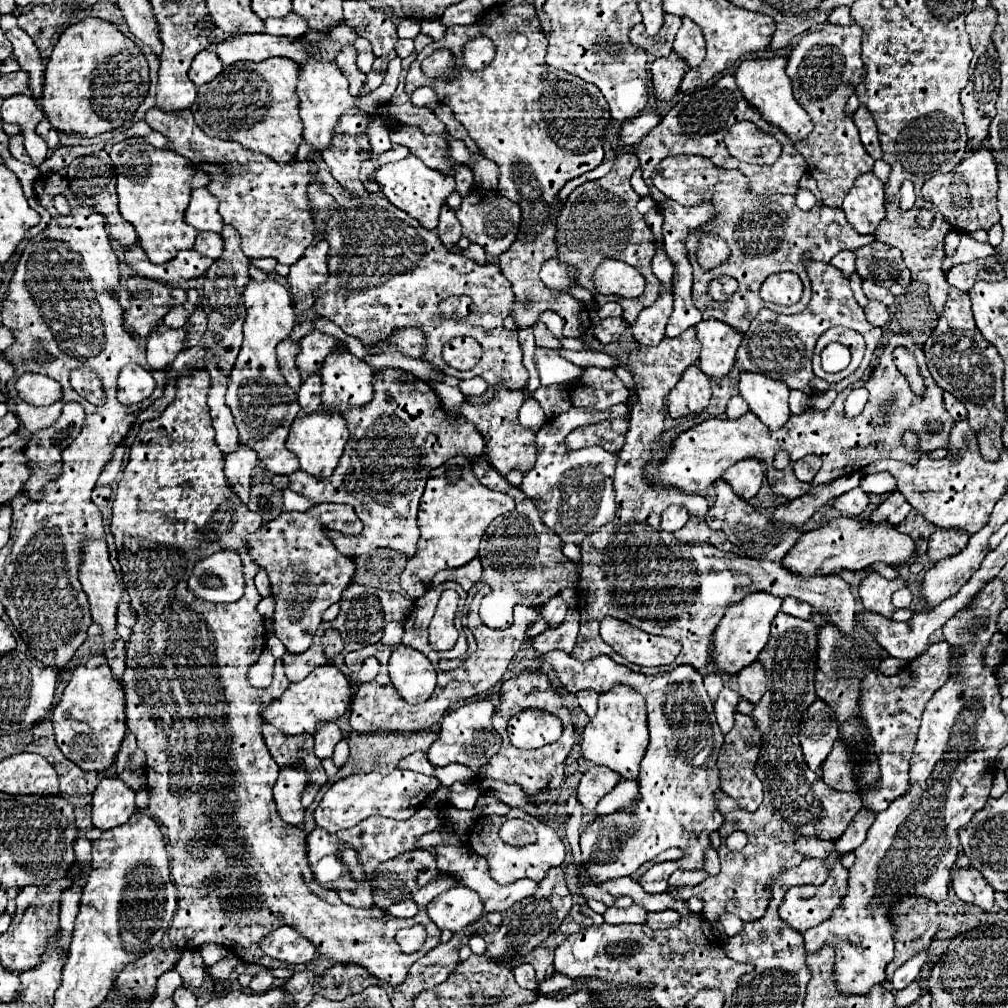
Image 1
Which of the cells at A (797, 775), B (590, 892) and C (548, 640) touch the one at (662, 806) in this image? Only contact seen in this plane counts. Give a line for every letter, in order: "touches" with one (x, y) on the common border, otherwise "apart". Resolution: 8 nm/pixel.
A: touches (714, 802)
B: touches (589, 881)
C: touches (557, 649)

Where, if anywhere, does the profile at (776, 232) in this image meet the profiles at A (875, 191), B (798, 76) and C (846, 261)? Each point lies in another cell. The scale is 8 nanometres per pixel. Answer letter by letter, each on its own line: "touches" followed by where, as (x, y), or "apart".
A: touches (852, 225)
B: touches (829, 206)
C: touches (841, 250)

